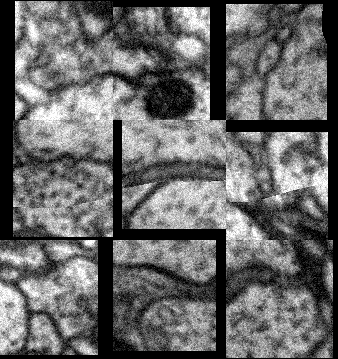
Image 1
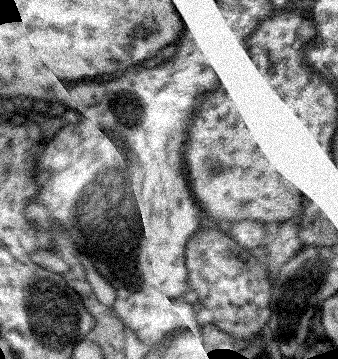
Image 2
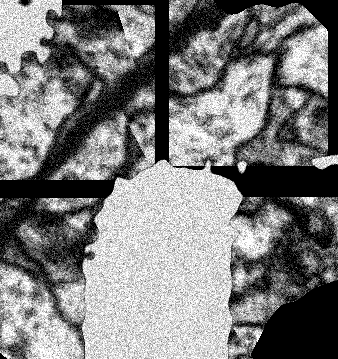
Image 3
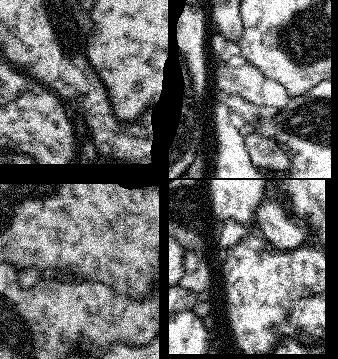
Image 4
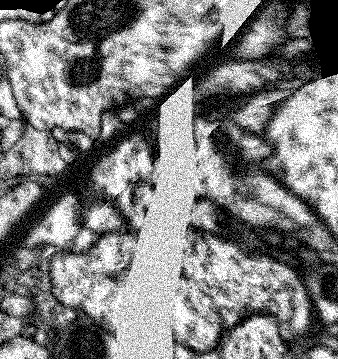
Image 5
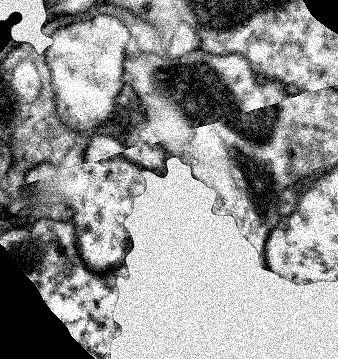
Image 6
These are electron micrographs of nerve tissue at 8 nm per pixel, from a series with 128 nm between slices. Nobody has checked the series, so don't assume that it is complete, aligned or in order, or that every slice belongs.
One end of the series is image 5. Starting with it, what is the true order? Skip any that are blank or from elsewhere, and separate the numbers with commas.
5, 4, 6, 2, 1, 3

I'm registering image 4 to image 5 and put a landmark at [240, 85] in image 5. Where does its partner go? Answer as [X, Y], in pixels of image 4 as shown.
[109, 339]

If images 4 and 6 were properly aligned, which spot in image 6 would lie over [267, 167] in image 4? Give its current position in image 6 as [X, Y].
[137, 116]

